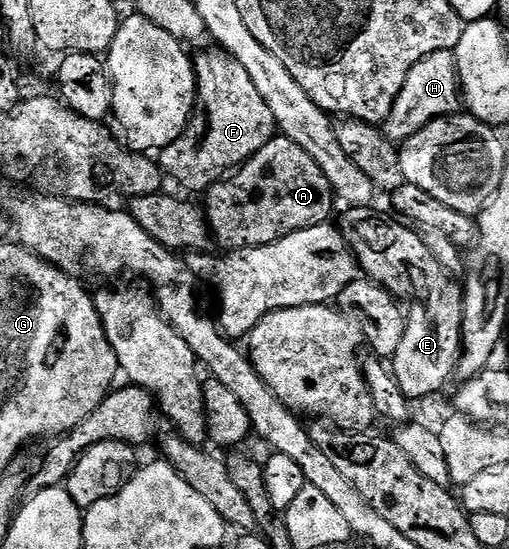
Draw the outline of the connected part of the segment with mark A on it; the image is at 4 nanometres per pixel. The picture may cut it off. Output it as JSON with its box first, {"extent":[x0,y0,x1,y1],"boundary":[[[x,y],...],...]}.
{"extent":[205,137,337,249],"boundary":[[[282,137],[268,141],[248,163],[207,188],[205,198],[207,226],[211,228],[212,236],[218,242],[220,239],[227,249],[260,247],[273,241],[281,241],[281,237],[289,237],[289,233],[328,222],[332,218],[331,210],[337,206],[335,192],[331,190],[329,177],[321,173],[321,165],[317,165],[317,161],[313,161],[313,157],[309,157],[309,153],[301,149],[301,145]]]}

